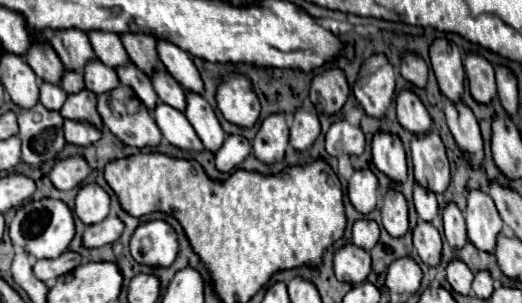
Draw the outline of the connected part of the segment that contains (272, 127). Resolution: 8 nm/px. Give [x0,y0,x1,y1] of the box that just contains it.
[252,114,288,164]

